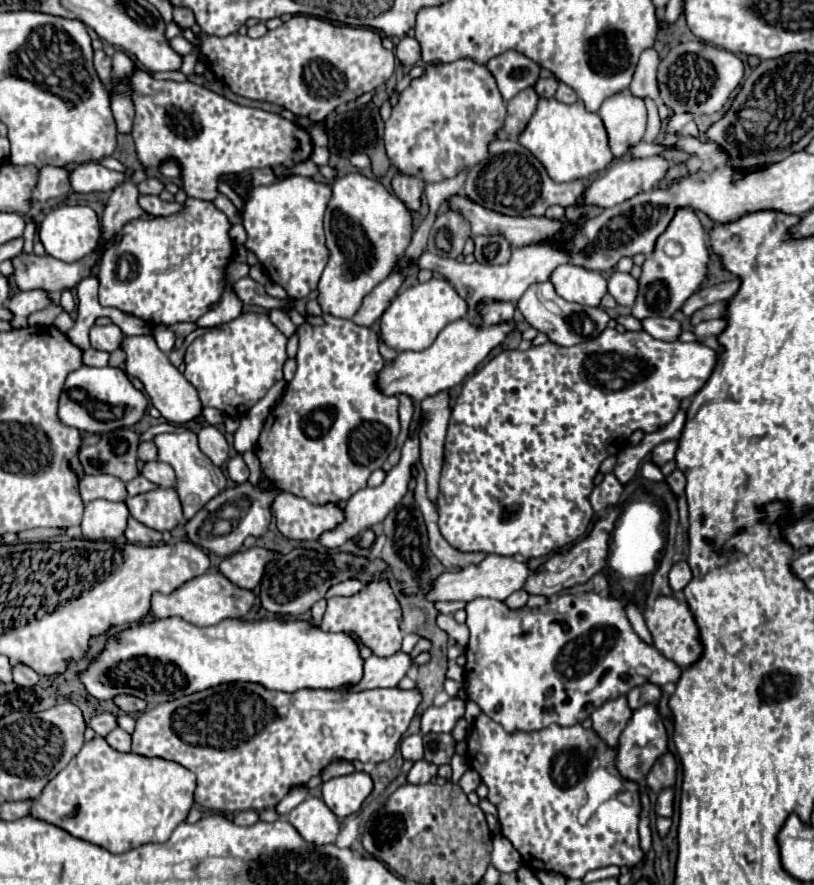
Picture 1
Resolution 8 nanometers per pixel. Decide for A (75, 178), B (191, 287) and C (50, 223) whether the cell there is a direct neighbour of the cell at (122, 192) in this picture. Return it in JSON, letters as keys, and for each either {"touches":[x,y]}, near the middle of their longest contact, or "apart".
{"A":{"touches":[117,186]},"B":{"touches":[132,220]},"C":{"touches":[100,236]}}

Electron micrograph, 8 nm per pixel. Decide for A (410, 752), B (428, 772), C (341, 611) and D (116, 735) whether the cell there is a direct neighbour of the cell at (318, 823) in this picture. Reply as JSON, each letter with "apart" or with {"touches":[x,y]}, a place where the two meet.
{"A":"apart","B":"apart","C":"apart","D":"apart"}

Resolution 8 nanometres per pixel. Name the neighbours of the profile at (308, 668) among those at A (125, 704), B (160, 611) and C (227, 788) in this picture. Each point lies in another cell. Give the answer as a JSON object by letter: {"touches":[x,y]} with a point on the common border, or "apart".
{"A":{"touches":[128,694]},"B":{"touches":[197,624]},"C":{"touches":[255,685]}}

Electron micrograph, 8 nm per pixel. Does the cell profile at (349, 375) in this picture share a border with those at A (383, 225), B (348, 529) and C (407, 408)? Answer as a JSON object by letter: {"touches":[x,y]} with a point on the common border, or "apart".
{"A":{"touches":[337,316]},"B":{"touches":[356,491]},"C":{"touches":[399,420]}}

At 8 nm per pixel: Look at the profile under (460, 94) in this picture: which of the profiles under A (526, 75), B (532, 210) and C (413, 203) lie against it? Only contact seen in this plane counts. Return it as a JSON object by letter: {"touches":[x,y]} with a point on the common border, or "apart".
{"A":{"touches":[496,82]},"B":{"touches":[487,154]},"C":{"touches":[412,175]}}

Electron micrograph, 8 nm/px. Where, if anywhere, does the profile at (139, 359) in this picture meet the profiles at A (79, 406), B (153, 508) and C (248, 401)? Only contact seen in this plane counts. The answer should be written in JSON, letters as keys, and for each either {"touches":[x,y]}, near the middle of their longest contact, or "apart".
{"A":{"touches":[146,396]},"B":"apart","C":{"touches":[194,388]}}

